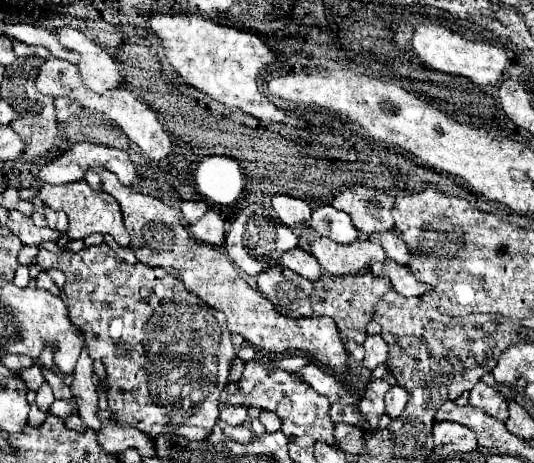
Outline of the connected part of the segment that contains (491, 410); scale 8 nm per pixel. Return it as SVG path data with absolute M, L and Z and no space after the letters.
M480 381L480 385L476 385L470 391L470 405L482 409L484 413L492 415L498 421L506 421L506 417L508 417L508 405L506 405L506 399L502 397L502 393L494 387L484 385L482 381Z

